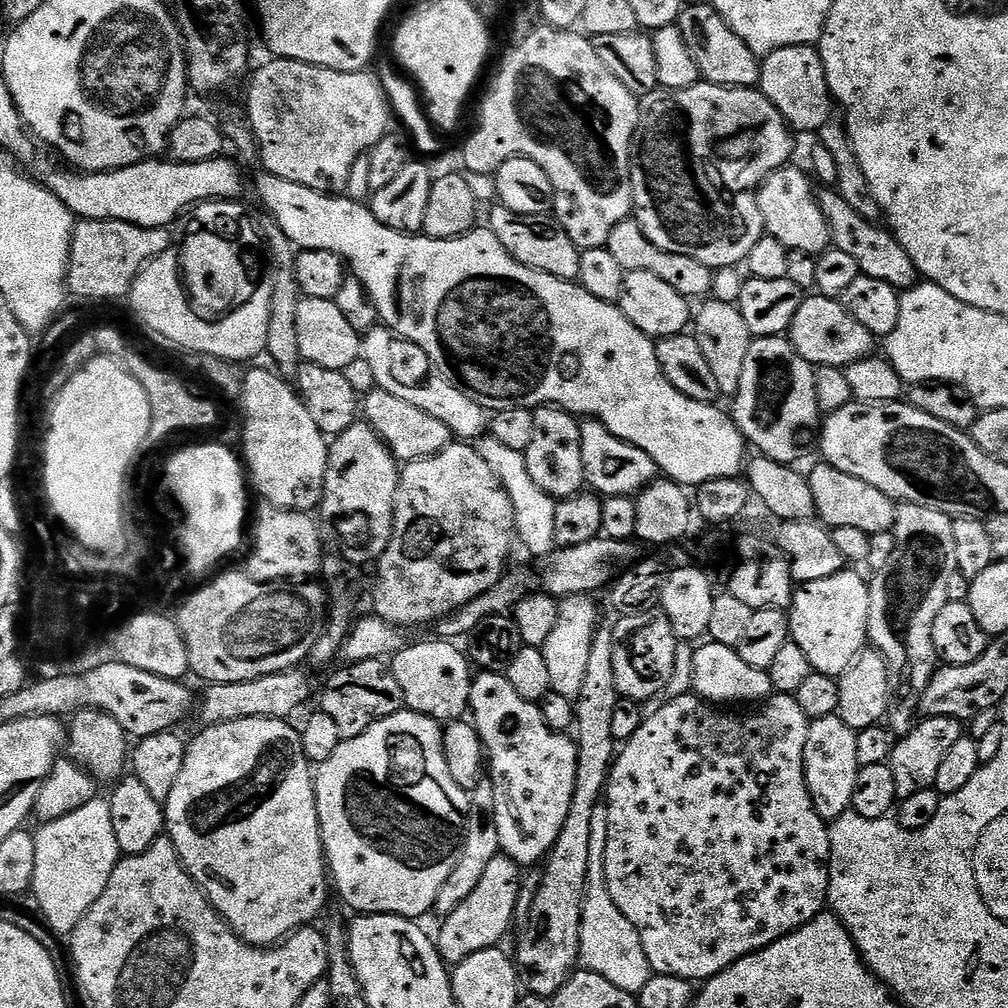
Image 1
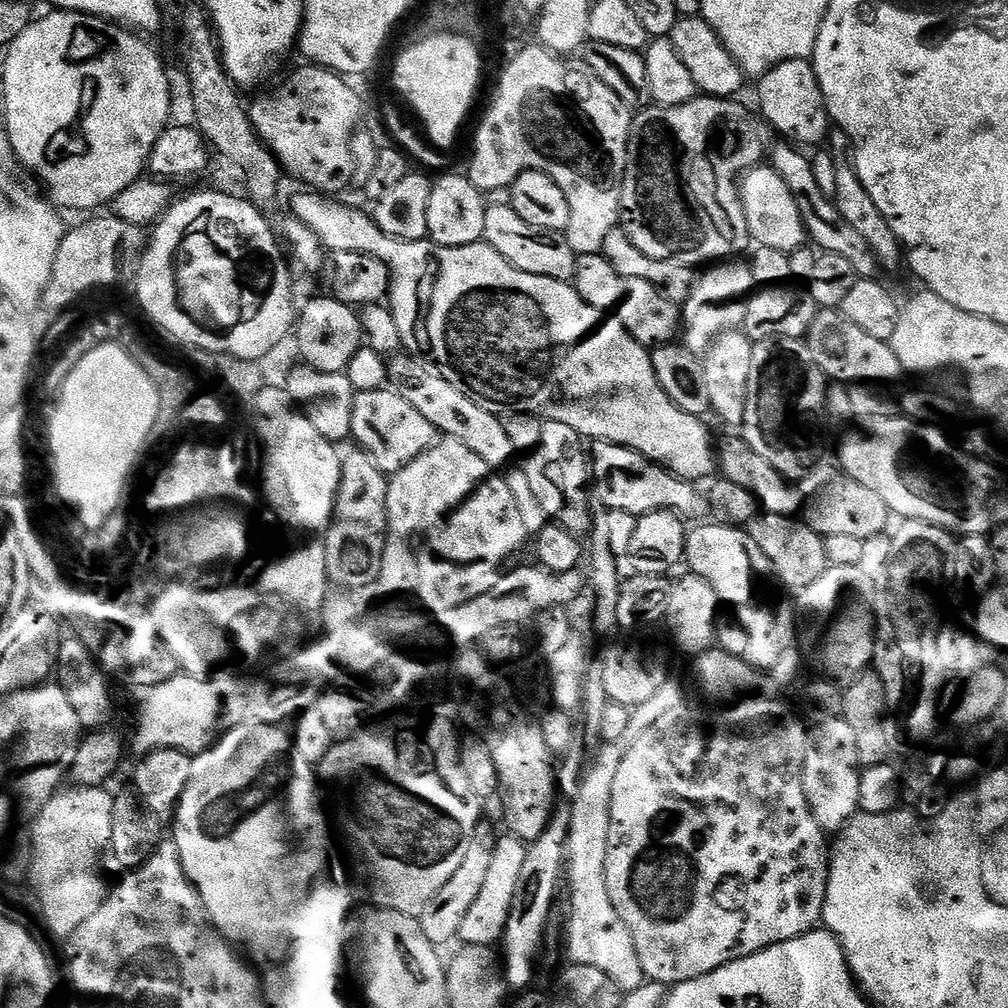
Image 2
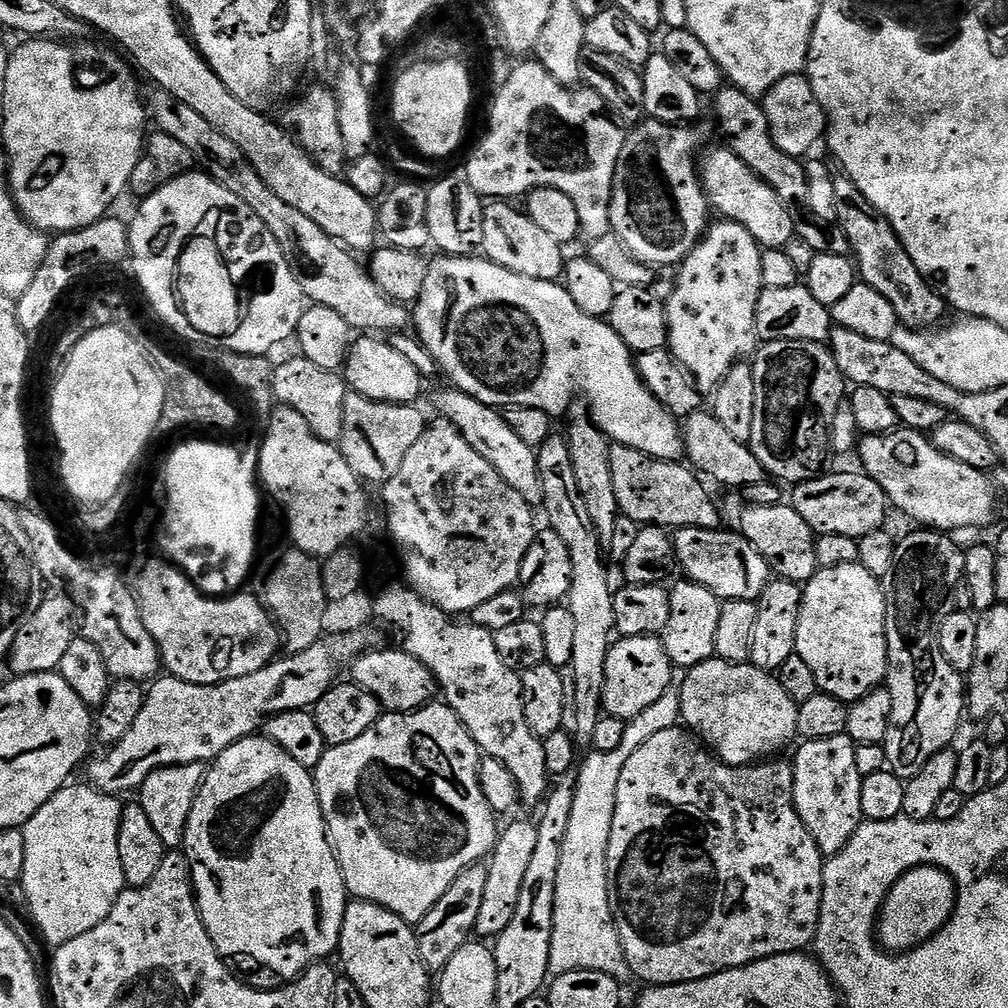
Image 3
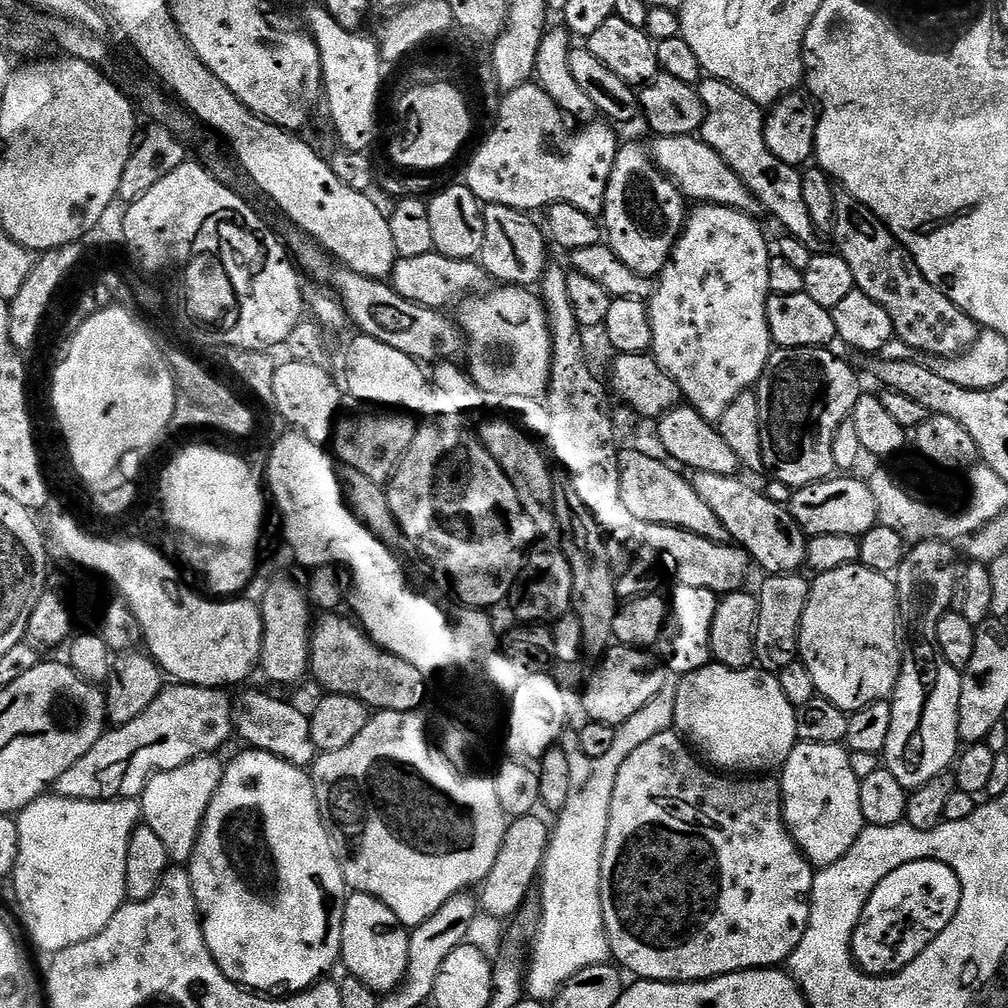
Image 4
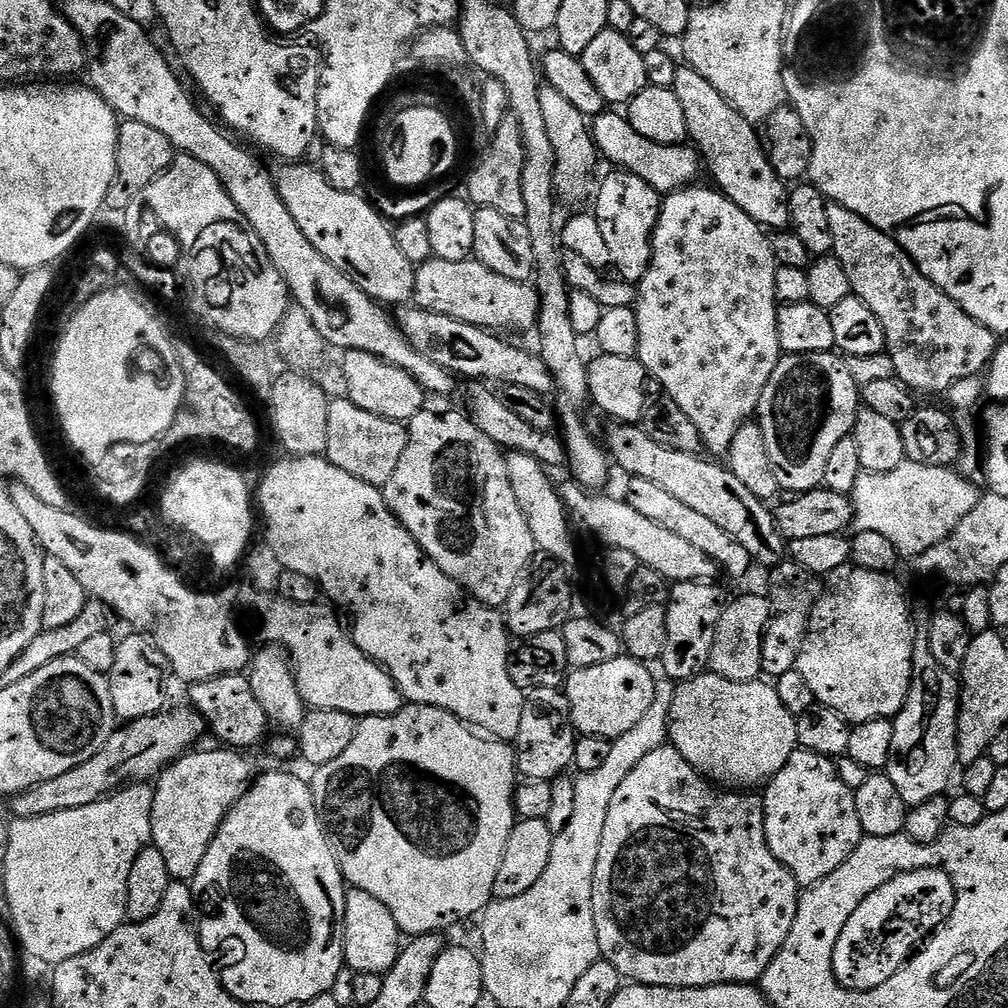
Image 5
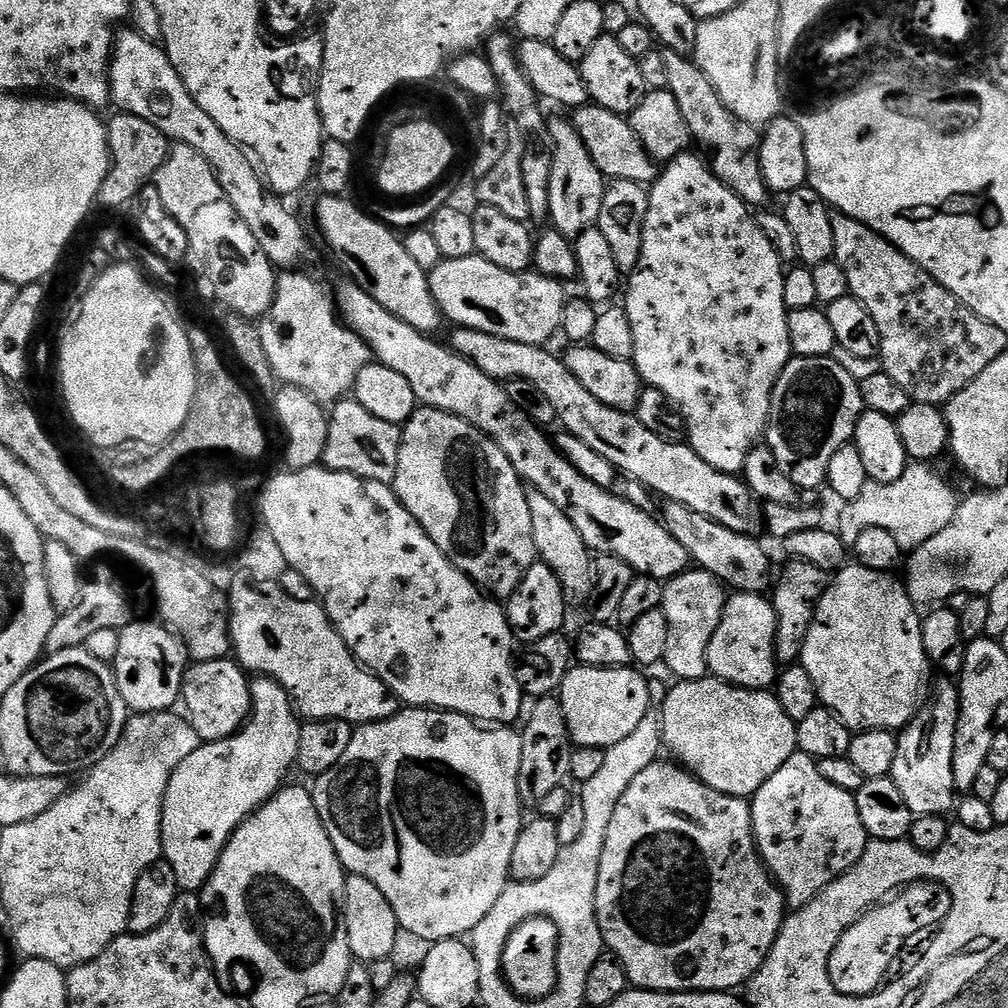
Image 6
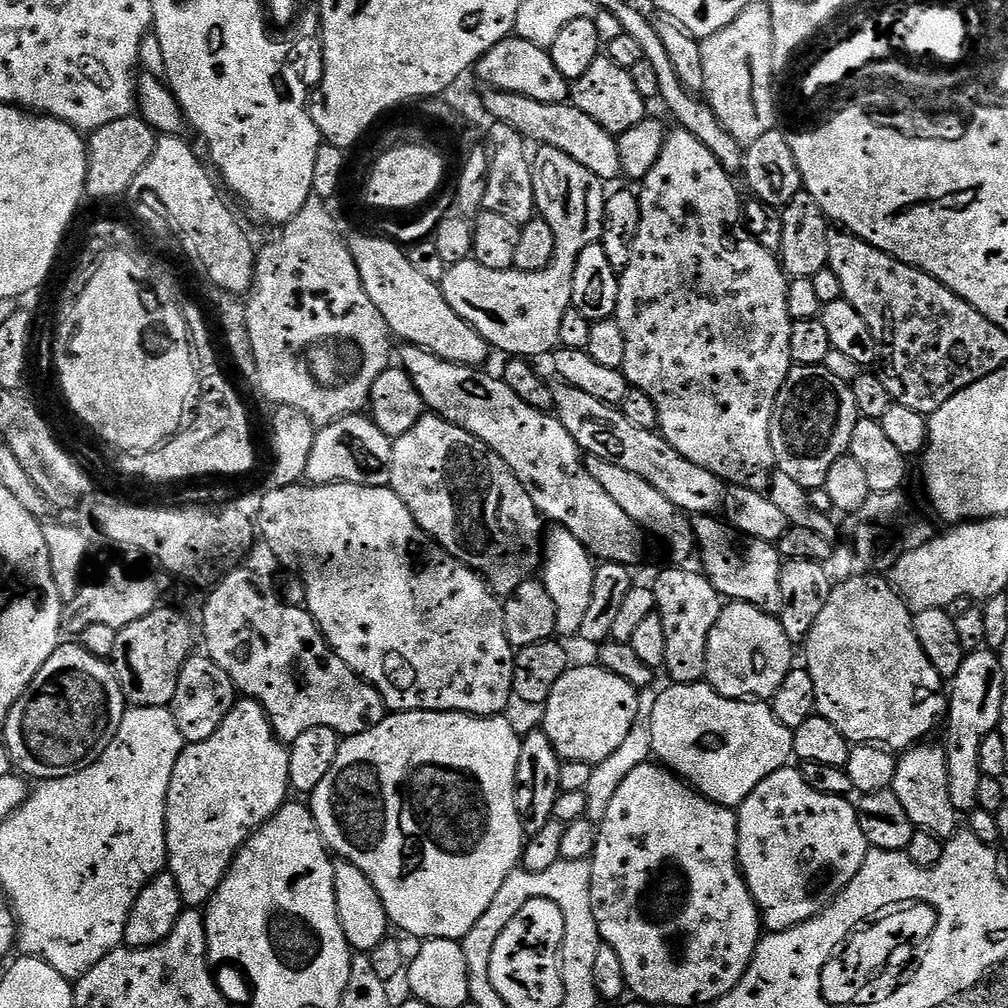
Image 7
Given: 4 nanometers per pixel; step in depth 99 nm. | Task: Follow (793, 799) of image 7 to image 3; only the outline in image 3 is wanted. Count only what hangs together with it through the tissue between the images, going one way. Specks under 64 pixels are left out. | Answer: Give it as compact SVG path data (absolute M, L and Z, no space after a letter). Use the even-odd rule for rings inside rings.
M848 735L835 736L834 738L818 738L806 740L799 745L796 752L796 760L792 764L794 774L794 806L798 810L798 818L810 830L810 838L818 842L820 853L826 858L838 854L846 842L858 830L858 826L864 820L862 814L862 782L864 777L858 774L858 765L854 763L856 743Z

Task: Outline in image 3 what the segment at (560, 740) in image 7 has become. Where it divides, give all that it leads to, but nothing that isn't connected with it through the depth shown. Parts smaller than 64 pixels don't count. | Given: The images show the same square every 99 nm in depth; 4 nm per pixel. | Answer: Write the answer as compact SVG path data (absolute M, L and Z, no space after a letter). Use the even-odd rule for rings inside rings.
M620 636L606 654L604 712L625 722L633 720L646 706L654 706L666 694L673 667L660 636Z

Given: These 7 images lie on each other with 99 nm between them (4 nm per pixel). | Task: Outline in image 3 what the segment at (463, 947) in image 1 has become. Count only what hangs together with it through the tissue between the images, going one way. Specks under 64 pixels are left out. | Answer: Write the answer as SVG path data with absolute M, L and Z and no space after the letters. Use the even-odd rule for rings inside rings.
M530 819L516 820L508 829L501 831L492 847L490 859L487 861L488 873L486 874L486 891L482 897L482 906L478 913L475 935L480 938L495 938L510 926L514 918L518 897L522 890L522 881L526 869L530 867L534 846L538 843L538 830Z

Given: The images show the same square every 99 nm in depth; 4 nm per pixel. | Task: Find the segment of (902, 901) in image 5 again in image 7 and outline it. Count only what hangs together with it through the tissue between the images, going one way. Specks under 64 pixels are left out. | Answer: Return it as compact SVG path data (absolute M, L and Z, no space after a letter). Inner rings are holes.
M912 902L899 910L881 915L872 923L853 932L832 960L824 964L820 975L820 993L833 1006L848 1006L848 996L852 996L852 992L856 992L856 988L868 980L868 972L872 972L872 968L876 968L876 964L880 964L880 960L884 960L884 956L888 956L888 952L892 952L892 948L896 948L904 936L931 937L932 931L936 929L936 911L929 904Z

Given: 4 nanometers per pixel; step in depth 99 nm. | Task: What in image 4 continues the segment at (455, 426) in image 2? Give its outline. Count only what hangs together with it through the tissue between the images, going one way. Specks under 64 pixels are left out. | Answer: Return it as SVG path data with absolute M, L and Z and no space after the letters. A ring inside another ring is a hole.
M507 419L492 420L478 428L478 435L484 443L484 449L502 466L502 470L510 478L514 490L520 496L524 504L526 514L530 514L530 522L534 522L537 533L544 538L552 538L557 535L556 511L554 510L554 490L552 489L553 469L548 468L550 460L542 451L535 439L529 438L521 432L515 424Z

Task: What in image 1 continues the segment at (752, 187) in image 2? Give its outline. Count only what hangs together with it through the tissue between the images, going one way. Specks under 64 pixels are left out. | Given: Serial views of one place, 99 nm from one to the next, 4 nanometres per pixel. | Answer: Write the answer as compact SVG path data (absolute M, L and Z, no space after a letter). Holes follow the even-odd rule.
M785 166L771 172L756 193L764 219L764 231L767 235L778 238L778 242L782 242L782 246L790 250L802 250L817 257L820 253L828 251L832 235L820 209L820 203L816 200L817 189L812 188L813 181L809 173L792 167Z

